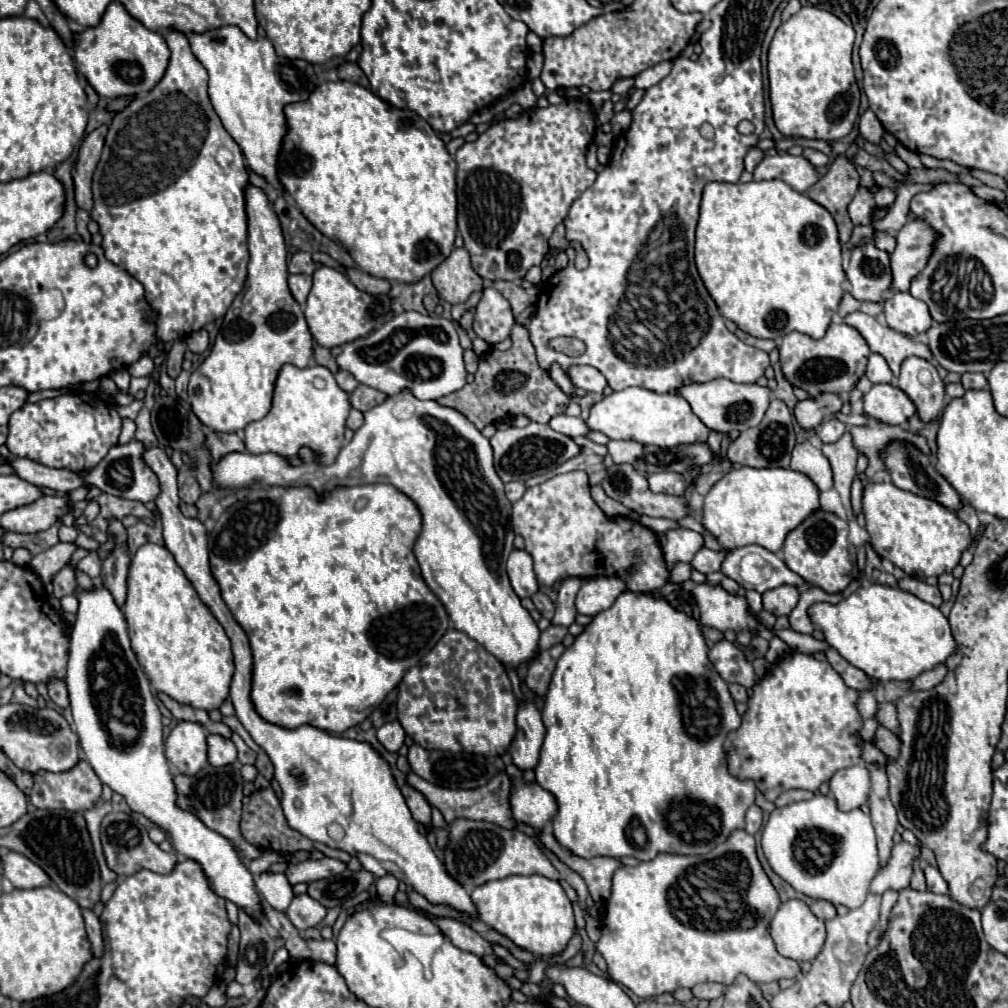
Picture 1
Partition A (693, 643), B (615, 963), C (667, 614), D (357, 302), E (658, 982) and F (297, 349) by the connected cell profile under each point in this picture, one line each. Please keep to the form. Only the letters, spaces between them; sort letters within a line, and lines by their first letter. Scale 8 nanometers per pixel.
A C
B E
D
F

